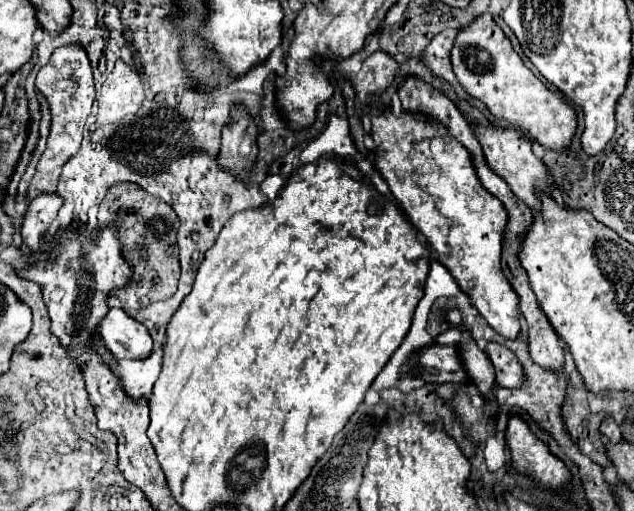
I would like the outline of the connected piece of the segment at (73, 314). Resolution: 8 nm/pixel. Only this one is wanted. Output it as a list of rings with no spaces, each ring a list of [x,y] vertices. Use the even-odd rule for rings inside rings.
[[[85,228],[81,234],[69,236],[67,230],[61,232],[59,244],[63,252],[59,254],[57,264],[37,264],[39,252],[31,252],[27,246],[19,246],[25,256],[31,258],[31,268],[27,272],[19,272],[19,276],[37,282],[43,288],[43,300],[49,308],[51,330],[59,336],[63,346],[71,344],[87,344],[87,338],[97,334],[97,324],[109,310],[105,306],[105,298],[119,286],[125,286],[131,278],[131,266],[121,258],[121,244],[117,240],[117,228],[105,228],[101,232],[93,232]]]

